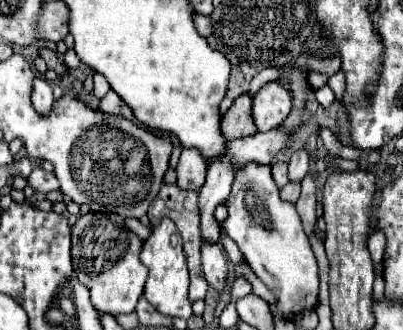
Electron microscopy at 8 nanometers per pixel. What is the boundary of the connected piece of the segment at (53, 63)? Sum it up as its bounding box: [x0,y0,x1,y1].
[41,49,67,75]

